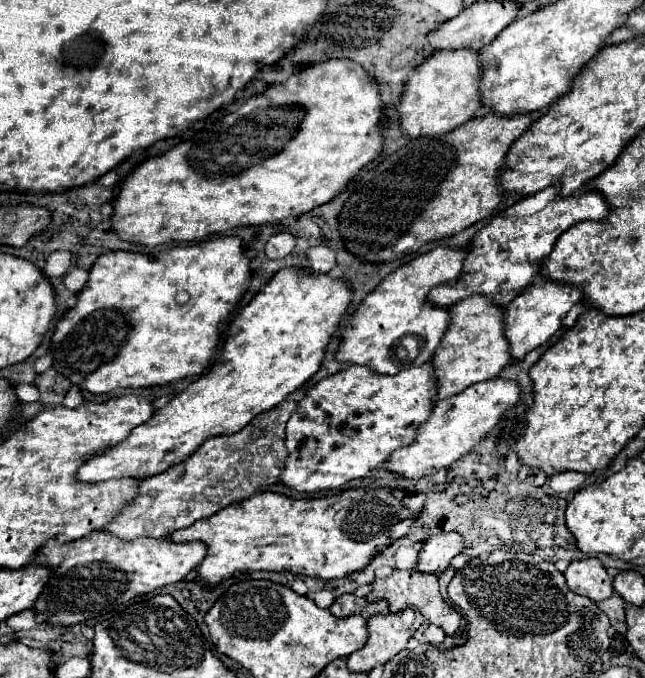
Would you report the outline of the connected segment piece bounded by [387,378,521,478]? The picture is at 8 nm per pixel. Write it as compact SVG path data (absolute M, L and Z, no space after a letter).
M505 378L479 382L475 386L469 386L461 394L439 400L435 404L433 418L429 418L427 424L419 428L419 436L415 438L415 442L411 446L405 446L403 450L395 450L395 454L391 454L391 458L387 460L387 468L405 478L421 478L451 466L453 462L469 454L497 426L505 412L517 406L519 400L521 384L517 380Z

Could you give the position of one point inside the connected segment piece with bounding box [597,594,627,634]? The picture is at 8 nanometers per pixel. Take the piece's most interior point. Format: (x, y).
(614, 607)

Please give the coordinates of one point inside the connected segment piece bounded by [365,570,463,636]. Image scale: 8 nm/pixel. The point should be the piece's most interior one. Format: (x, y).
(403, 588)

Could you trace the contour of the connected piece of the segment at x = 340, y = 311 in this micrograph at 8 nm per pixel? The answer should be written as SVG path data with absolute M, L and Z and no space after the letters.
M281 268L269 280L269 284L231 322L223 352L215 358L211 370L193 384L189 384L165 408L157 410L149 422L133 428L129 438L123 440L119 446L103 452L101 456L93 456L91 460L87 460L79 468L77 476L83 482L101 482L123 476L149 478L181 462L183 456L193 454L209 436L239 432L259 412L275 408L289 394L293 394L297 388L301 388L307 380L311 380L317 374L325 358L325 350L333 334L337 332L341 318L345 316L351 300L353 300L353 288L345 278L333 278L331 274L299 272L299 268Z

